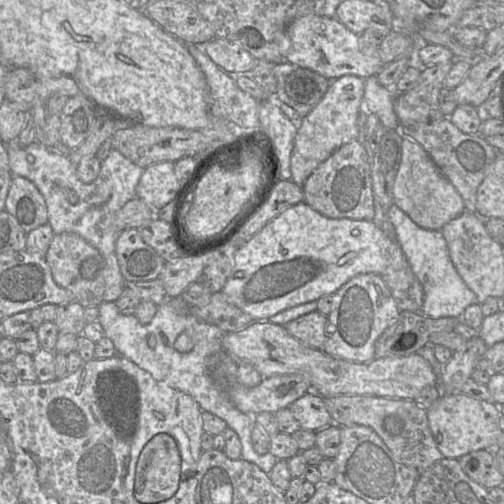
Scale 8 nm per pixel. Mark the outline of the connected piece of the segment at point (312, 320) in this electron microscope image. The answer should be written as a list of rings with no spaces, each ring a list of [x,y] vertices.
[[[314,311],[284,325],[287,332],[309,348],[322,350],[326,340],[327,316]]]

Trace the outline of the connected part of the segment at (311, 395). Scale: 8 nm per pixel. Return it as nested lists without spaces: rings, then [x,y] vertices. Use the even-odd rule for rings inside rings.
[[[308,392],[288,407],[300,425],[300,430],[317,432],[333,424],[324,398],[316,392]]]

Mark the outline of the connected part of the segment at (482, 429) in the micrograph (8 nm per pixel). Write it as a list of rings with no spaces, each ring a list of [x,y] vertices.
[[[443,393],[426,413],[436,445],[445,458],[459,459],[478,450],[494,450],[503,431],[499,406],[462,393]]]

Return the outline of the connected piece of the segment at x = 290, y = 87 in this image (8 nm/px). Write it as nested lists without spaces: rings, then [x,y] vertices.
[[[297,67],[285,80],[287,97],[297,104],[316,105],[327,92],[331,81],[323,75]]]

